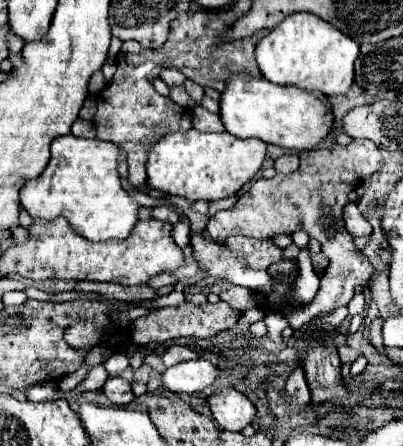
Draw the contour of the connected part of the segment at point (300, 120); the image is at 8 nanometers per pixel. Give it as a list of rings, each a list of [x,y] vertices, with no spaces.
[[[234,73],[226,79],[226,87],[220,93],[220,119],[228,133],[236,135],[238,139],[262,139],[264,143],[272,143],[284,149],[312,149],[316,147],[332,127],[332,111],[324,103],[324,99],[312,91],[298,89],[294,85],[272,85],[266,77],[254,77],[250,73]]]

